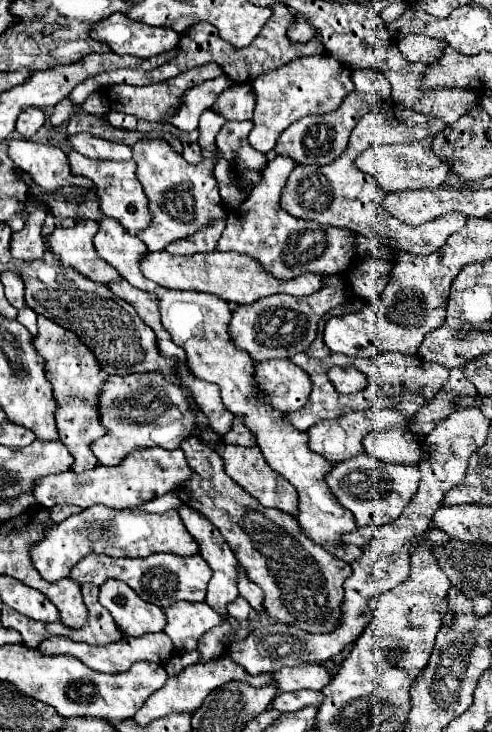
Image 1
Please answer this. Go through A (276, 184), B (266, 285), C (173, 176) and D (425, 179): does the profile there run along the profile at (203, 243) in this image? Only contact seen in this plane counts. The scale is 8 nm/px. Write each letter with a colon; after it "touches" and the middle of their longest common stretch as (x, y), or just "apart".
A: touches (222, 231)
B: touches (188, 254)
C: touches (197, 231)
D: apart

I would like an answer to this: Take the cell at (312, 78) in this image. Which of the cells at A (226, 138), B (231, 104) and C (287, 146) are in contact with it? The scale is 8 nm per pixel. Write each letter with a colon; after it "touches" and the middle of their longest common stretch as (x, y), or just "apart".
A: touches (250, 143)
B: touches (254, 99)
C: touches (320, 113)

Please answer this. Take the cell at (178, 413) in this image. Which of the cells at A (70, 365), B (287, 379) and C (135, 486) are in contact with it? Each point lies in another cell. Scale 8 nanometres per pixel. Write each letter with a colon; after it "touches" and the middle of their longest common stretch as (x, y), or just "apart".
A: touches (100, 422)
B: apart
C: touches (135, 450)

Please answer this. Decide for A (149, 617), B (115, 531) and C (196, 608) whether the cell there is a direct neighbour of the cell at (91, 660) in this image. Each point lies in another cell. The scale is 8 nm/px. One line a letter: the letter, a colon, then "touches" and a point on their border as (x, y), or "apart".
A: touches (144, 634)
B: apart
C: touches (170, 639)

